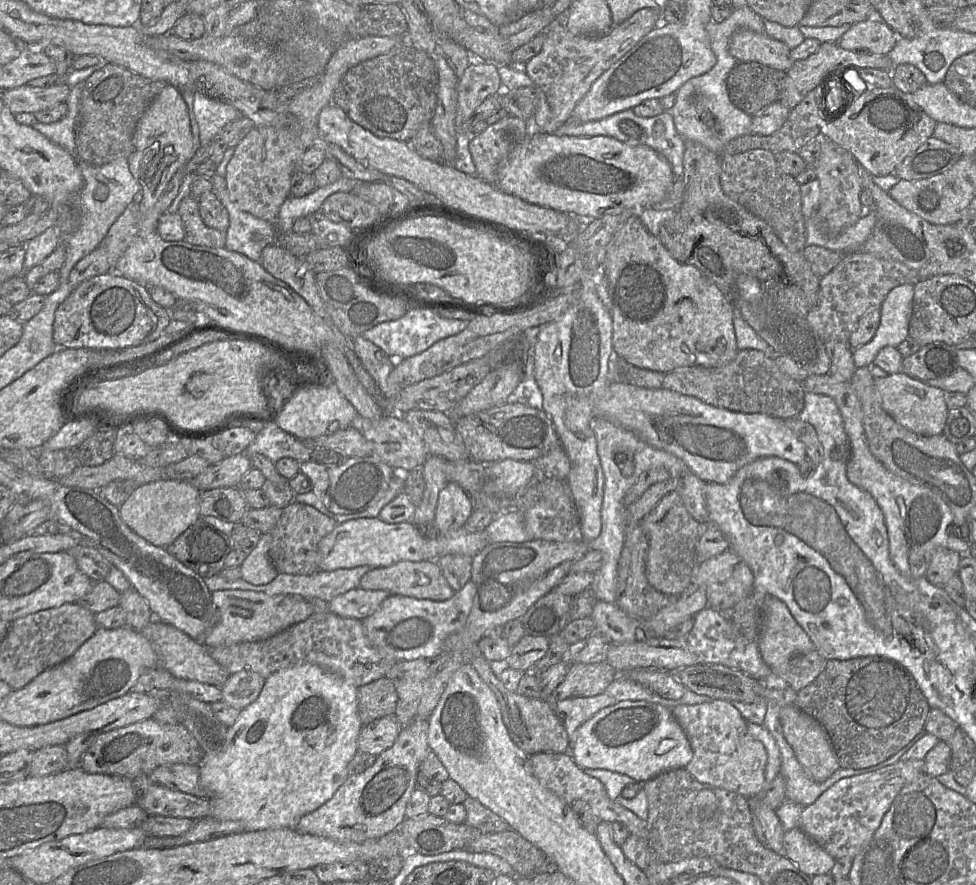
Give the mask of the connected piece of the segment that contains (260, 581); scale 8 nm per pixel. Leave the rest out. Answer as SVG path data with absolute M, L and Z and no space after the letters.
M262 534L256 547L239 566L241 579L253 585L265 585L272 582L279 571L270 558L272 535Z

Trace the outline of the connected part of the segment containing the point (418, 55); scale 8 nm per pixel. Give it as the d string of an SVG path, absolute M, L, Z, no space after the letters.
M403 43L351 68L336 88L332 103L375 136L408 143L420 128L431 124L437 102L437 88L438 74L434 61L424 51Z

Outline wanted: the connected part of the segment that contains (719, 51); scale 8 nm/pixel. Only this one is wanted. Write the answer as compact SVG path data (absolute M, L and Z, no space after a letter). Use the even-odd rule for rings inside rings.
M748 5L732 8L732 13L726 20L720 23L711 20L706 26L711 49L716 56L716 64L707 73L695 76L686 81L675 93L676 101L669 111L664 111L657 115L657 117L645 118L637 116L632 109L628 109L600 120L585 123L575 123L569 120L562 124L554 134L576 137L608 136L627 143L632 137L621 130L621 122L630 119L633 122L639 122L647 127L652 124L651 130L653 134L649 136L649 144L652 148L659 150L660 154L670 163L675 181L676 179L683 178L683 156L685 148L682 138L686 140L686 138L689 138L689 134L691 136L698 136L709 147L709 150L720 155L724 146L729 141L738 136L751 133L752 116L747 115L733 105L727 91L728 75L733 67L739 63L729 52L729 41L736 30L748 29L756 33L766 33L771 38L783 42L792 50L799 46L806 38L817 39L820 43L837 43L851 26L845 24L839 27L809 27L801 25L785 27L776 22L763 20ZM657 122L664 125L665 131L662 134L654 131L654 126Z

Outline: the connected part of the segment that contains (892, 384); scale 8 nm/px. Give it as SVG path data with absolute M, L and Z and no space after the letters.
M902 372L874 378L874 384L883 409L898 424L923 436L942 434L949 410L944 400L943 390L929 386Z

